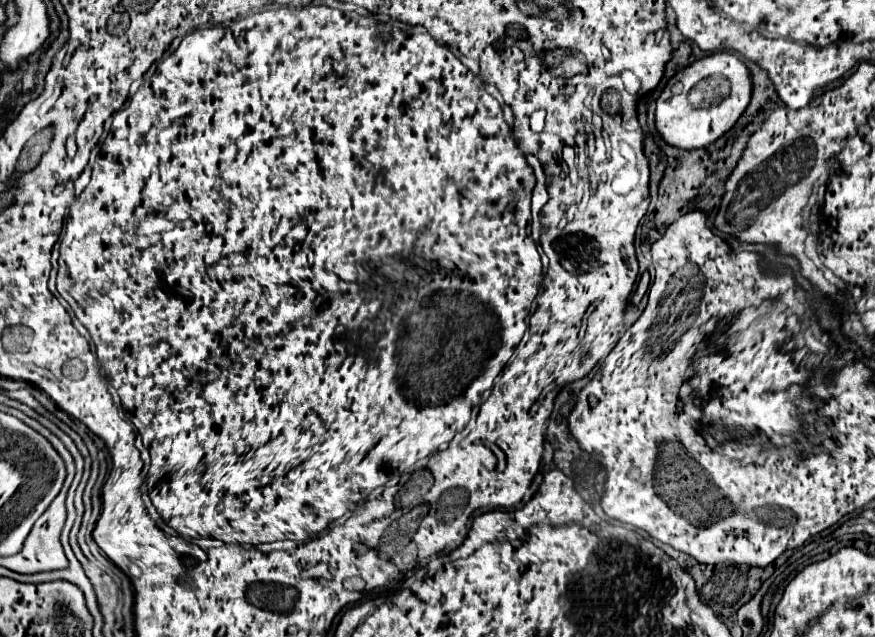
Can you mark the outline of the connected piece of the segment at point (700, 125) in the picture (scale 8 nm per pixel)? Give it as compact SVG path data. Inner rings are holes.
M730 52L710 54L680 68L656 100L656 132L662 140L680 150L704 148L728 132L750 102L752 80L744 62Z

